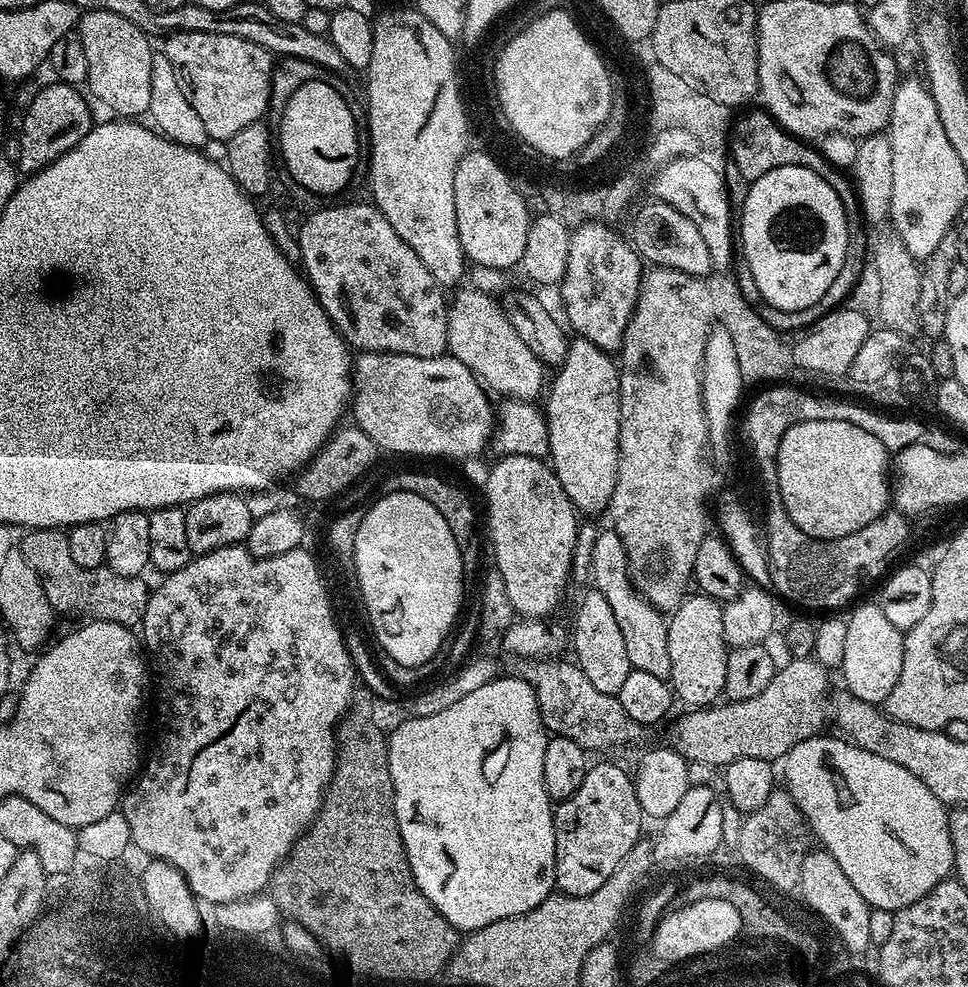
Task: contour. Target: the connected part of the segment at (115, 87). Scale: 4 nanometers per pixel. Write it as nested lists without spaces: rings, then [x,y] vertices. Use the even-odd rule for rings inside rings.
[[[90,8],[80,17],[78,35],[90,65],[86,88],[91,99],[97,105],[105,104],[112,111],[109,113],[117,117],[143,117],[150,106],[150,66],[154,55],[149,33],[122,18],[122,14]]]

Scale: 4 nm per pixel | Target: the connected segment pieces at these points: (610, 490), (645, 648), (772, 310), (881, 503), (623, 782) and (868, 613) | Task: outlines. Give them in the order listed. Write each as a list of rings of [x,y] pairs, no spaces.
[[[576,338],[569,343],[566,358],[558,366],[557,372],[560,373],[553,380],[551,377],[546,392],[550,467],[577,513],[600,512],[603,508],[605,511],[612,503],[620,457],[620,374],[617,361],[594,346],[594,342]]]
[[[614,530],[601,531],[592,545],[590,557],[590,573],[595,591],[606,598],[610,610],[614,610],[614,619],[618,622],[618,630],[622,630],[622,639],[626,646],[626,654],[633,668],[646,670],[646,674],[654,674],[654,678],[668,680],[670,677],[670,650],[668,649],[668,626],[665,617],[652,607],[635,588],[628,578],[628,556]]]
[[[813,146],[812,149],[808,151],[808,164],[812,164],[812,170],[814,170],[814,174],[818,174],[818,178],[830,182],[830,187],[834,189],[834,194],[838,194],[838,198],[842,202],[844,209],[851,210],[850,228],[852,233],[848,238],[848,249],[846,250],[846,258],[844,259],[842,270],[838,270],[838,275],[834,277],[834,282],[830,282],[830,290],[826,290],[828,300],[824,300],[824,304],[828,304],[828,308],[824,308],[824,304],[820,304],[820,308],[806,306],[806,310],[778,310],[774,306],[768,304],[768,312],[764,312],[764,321],[768,323],[774,331],[781,334],[789,334],[788,332],[796,331],[796,333],[799,333],[801,330],[807,330],[811,328],[814,321],[820,320],[826,314],[833,312],[834,309],[841,307],[841,305],[847,301],[844,299],[851,294],[852,287],[856,284],[856,279],[863,274],[864,264],[866,268],[866,257],[870,252],[869,237],[867,240],[867,238],[860,233],[863,228],[866,228],[866,223],[863,216],[863,210],[857,206],[857,195],[854,191],[853,181],[849,179],[841,169],[831,164],[820,152],[819,147]]]
[[[848,421],[802,422],[790,426],[778,446],[778,486],[788,517],[819,540],[854,534],[890,504],[888,444]]]
[[[593,763],[582,778],[582,786],[568,800],[559,801],[552,814],[556,827],[556,888],[565,896],[594,894],[642,839],[640,823],[645,820],[633,777],[616,764]]]
[[[879,603],[859,604],[846,616],[846,658],[842,658],[839,671],[844,675],[844,684],[848,687],[845,688],[847,695],[880,706],[900,680],[905,633],[896,628],[894,622],[888,621]]]

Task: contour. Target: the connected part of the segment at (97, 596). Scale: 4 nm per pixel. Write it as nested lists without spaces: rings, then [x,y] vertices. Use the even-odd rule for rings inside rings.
[[[31,529],[27,531],[18,544],[20,553],[30,563],[30,568],[38,576],[42,590],[45,591],[46,598],[49,599],[51,608],[59,615],[74,614],[86,620],[112,621],[115,624],[123,624],[124,627],[135,627],[143,621],[145,608],[151,596],[150,586],[143,580],[143,577],[131,577],[114,574],[107,565],[86,570],[78,566],[70,558],[69,540],[61,529]]]

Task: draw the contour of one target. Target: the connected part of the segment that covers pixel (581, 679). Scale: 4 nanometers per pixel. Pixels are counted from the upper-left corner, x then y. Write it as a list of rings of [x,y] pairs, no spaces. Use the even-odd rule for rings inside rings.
[[[540,658],[535,662],[525,663],[528,665],[522,671],[523,679],[532,685],[540,716],[553,733],[578,742],[585,750],[632,744],[643,738],[645,725],[634,722],[634,718],[630,718],[626,710],[622,710],[619,698],[602,694],[602,690],[594,690],[590,678],[582,674],[579,664],[571,659],[560,659]]]

